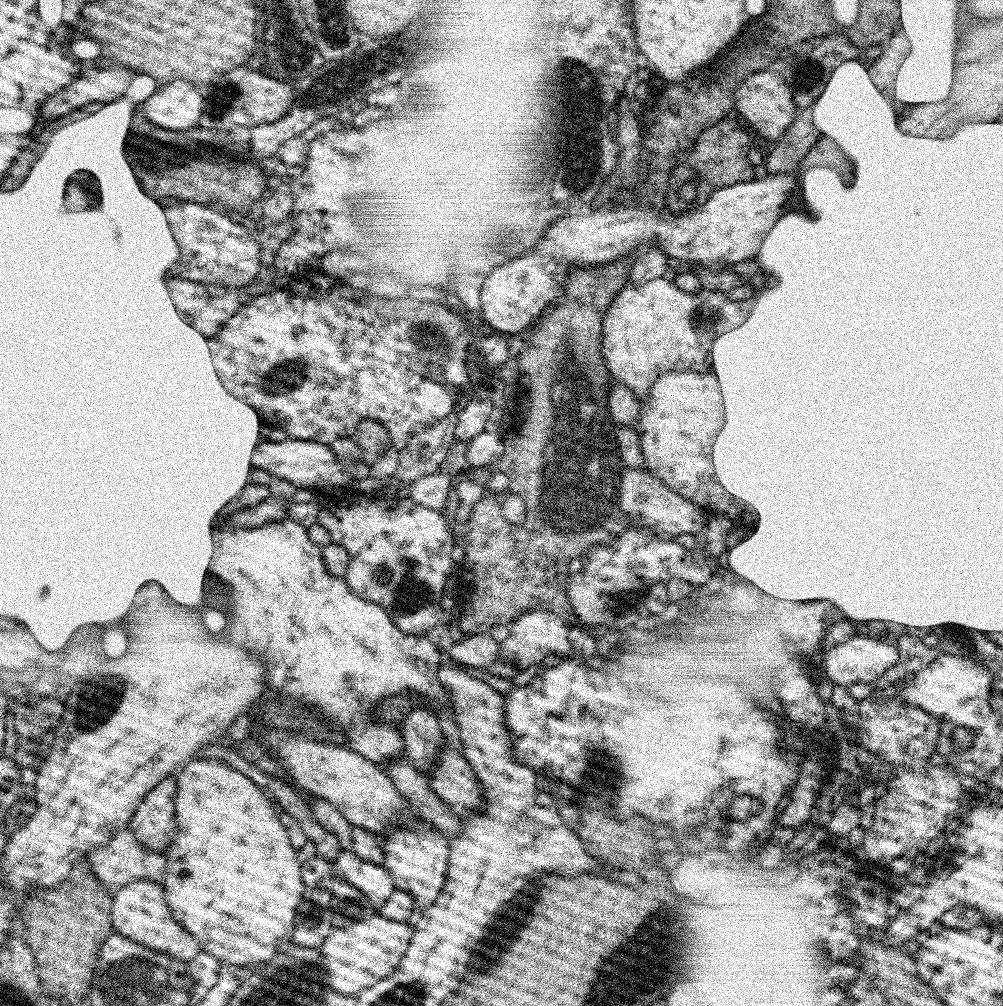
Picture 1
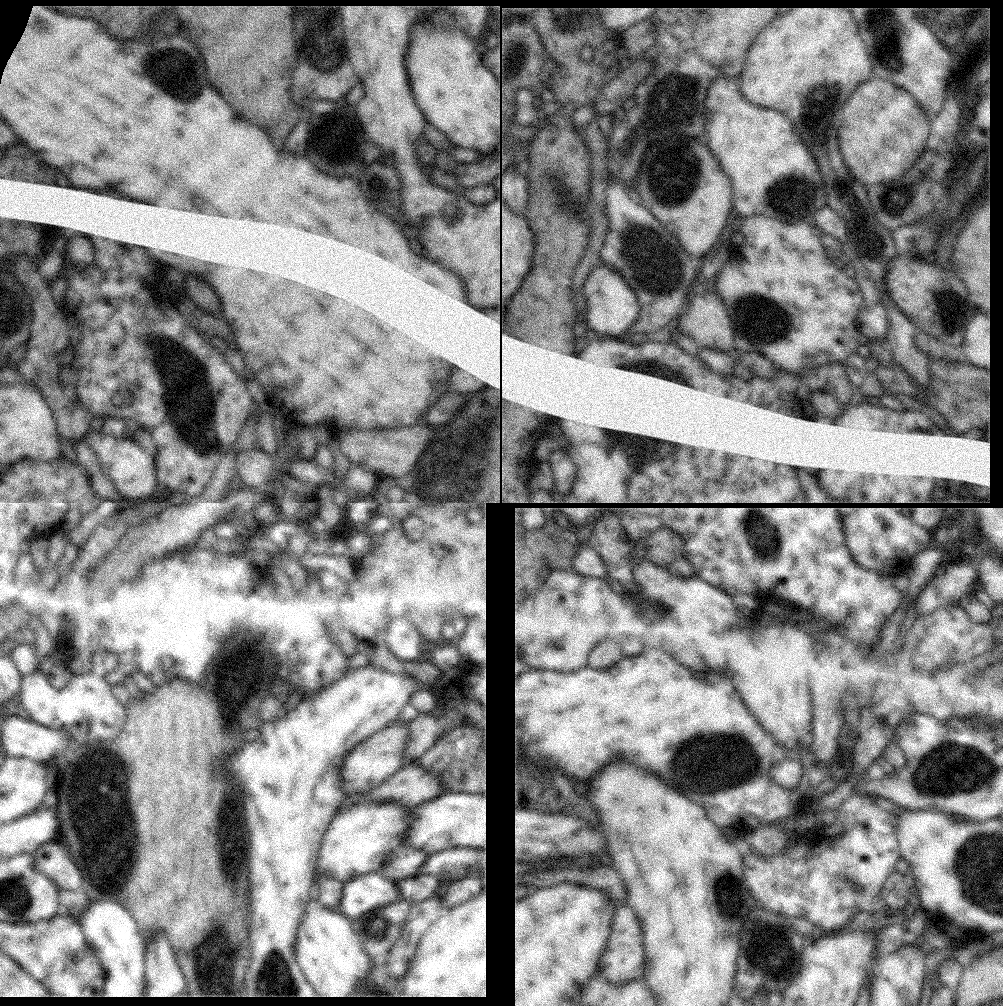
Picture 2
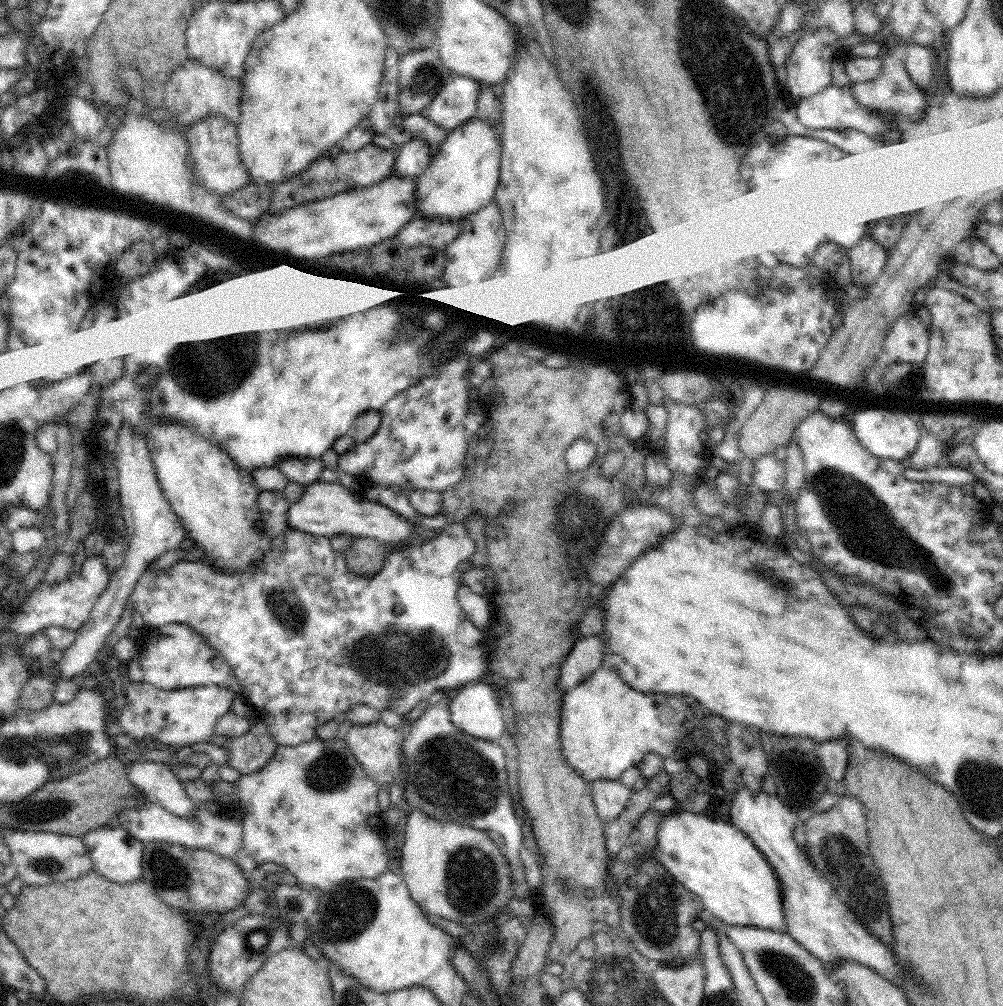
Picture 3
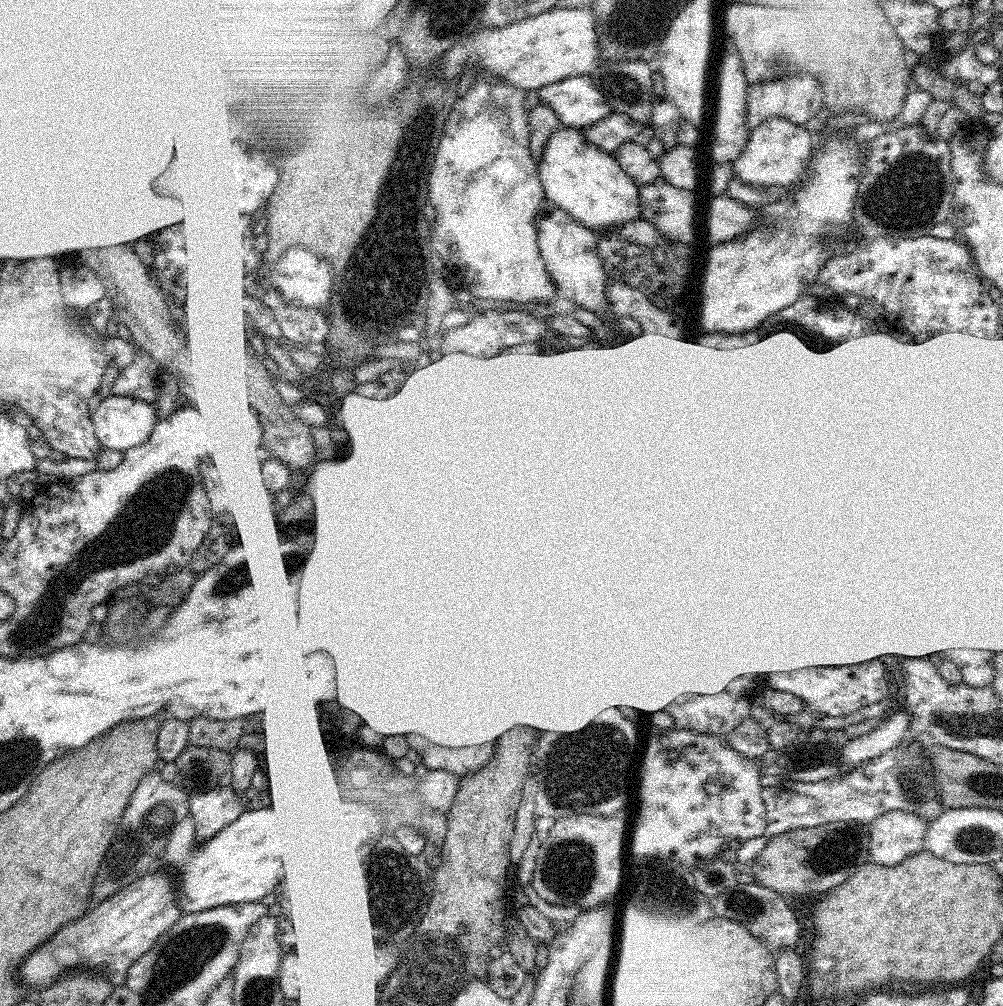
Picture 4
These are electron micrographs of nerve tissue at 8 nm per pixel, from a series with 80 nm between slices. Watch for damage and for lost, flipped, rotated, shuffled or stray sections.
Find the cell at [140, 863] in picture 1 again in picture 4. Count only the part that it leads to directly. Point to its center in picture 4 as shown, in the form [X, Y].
[797, 99]

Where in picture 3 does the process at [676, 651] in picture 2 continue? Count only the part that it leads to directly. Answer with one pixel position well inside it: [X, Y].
[307, 471]

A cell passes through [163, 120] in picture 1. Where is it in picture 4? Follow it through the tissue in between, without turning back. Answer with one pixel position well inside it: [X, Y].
[895, 835]

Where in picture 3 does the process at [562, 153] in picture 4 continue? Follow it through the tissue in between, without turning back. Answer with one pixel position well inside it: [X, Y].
[462, 177]

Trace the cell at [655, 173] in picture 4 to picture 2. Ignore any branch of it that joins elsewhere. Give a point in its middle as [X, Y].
[405, 863]

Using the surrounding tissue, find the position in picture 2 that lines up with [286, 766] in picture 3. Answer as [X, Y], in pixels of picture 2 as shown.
[799, 345]

